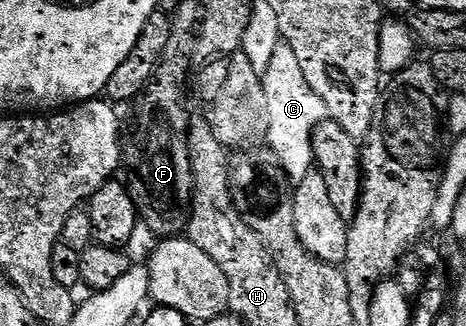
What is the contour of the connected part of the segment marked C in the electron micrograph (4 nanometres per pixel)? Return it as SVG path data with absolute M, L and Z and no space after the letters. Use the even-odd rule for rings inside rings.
M282 44L275 48L263 81L269 109L267 145L275 152L290 183L299 183L303 180L303 176L314 173L313 130L319 123L326 121L325 105L323 100L319 100L319 96L315 96L315 92L311 92L311 84L307 84L295 52L291 52L291 48L287 45Z

